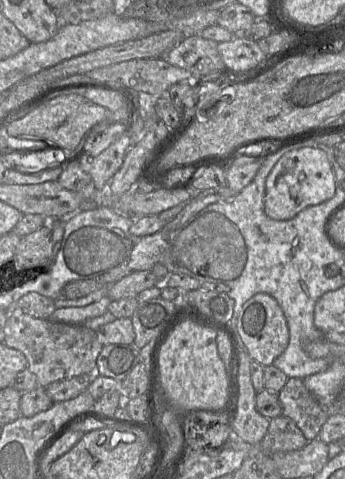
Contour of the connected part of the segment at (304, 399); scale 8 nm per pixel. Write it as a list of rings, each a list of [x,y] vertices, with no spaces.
[[[288,378],[277,394],[282,406],[282,415],[292,419],[307,441],[318,438],[318,434],[329,416],[329,409],[323,408],[302,379]]]

